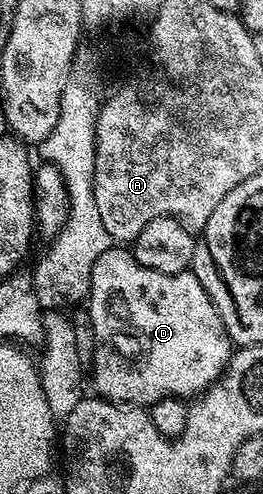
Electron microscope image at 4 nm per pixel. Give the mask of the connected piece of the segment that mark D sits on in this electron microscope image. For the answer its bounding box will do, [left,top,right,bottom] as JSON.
[89,245,233,409]

